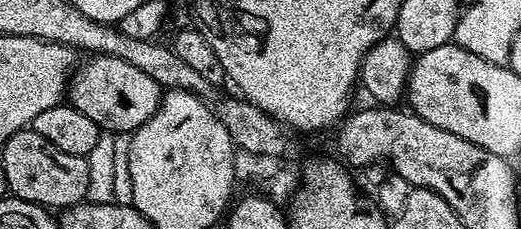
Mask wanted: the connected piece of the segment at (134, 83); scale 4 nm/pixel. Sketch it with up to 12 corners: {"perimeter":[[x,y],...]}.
{"perimeter":[[93,55],[66,96],[105,133],[131,134],[158,110],[150,74]]}

